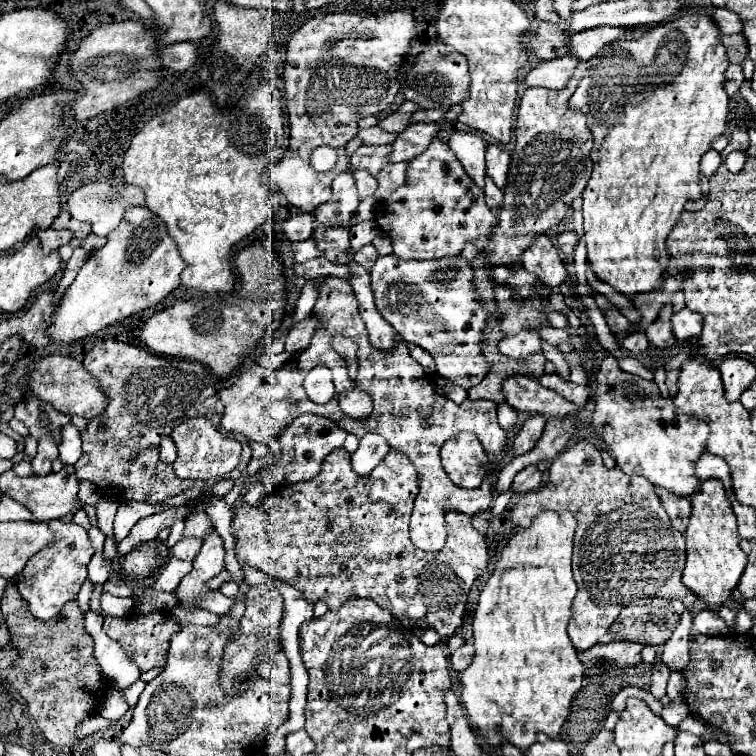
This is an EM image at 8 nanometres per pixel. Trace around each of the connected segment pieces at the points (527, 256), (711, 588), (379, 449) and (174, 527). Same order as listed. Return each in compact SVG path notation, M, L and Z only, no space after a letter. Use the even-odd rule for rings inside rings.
M540 233L540 237L532 241L532 249L524 249L524 257L520 259L520 263L526 267L528 273L536 275L552 291L558 291L558 285L568 281L564 261L560 259L558 249L546 233Z
M704 479L700 481L700 489L688 499L692 501L692 515L688 529L684 531L686 567L682 583L688 589L692 589L698 597L702 597L708 609L716 611L730 599L730 593L746 567L746 557L738 545L738 525L724 483L720 479Z
M366 433L360 439L360 447L356 449L356 453L352 453L352 469L358 475L368 475L388 455L388 451L390 445L384 437L376 433Z
M174 521L170 525L170 537L166 541L166 545L169 549L174 547L180 539L182 539L182 533L184 533L184 521Z

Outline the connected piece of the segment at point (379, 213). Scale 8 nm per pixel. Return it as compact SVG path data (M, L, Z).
M440 139L408 163L406 183L392 193L386 207L376 207L376 225L392 239L394 255L404 261L458 255L466 241L474 241L478 249L484 249L494 223L496 215L486 207L482 189L466 175L450 147Z

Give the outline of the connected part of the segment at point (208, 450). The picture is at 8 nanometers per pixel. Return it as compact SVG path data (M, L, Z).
M192 417L184 421L172 431L170 437L178 451L178 457L172 463L172 467L180 479L212 479L218 475L226 475L240 461L240 443L216 431L206 417Z

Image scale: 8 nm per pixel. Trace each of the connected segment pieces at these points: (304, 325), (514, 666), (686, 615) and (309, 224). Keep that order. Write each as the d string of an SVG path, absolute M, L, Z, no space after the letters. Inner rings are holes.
M312 317L304 319L294 329L290 329L290 333L286 335L286 351L288 353L300 353L302 349L306 349L314 329L316 329L316 321Z
M540 511L532 519L530 527L516 529L516 533L508 539L490 579L480 593L478 607L472 615L476 653L472 665L468 665L468 669L460 675L460 701L464 703L472 725L484 731L488 745L498 747L504 741L510 741L524 751L536 741L536 733L556 737L568 719L572 699L582 689L584 665L566 633L570 605L576 597L576 581L570 567L574 531L576 519L572 513Z
M686 609L682 613L682 625L676 627L676 631L672 633L672 637L662 645L662 653L660 653L660 661L664 665L668 665L672 671L680 671L688 661L688 635L690 635L690 627L692 627L692 615Z
M298 213L298 215L292 215L282 221L284 237L290 241L310 239L312 229L314 229L314 215L312 213Z

